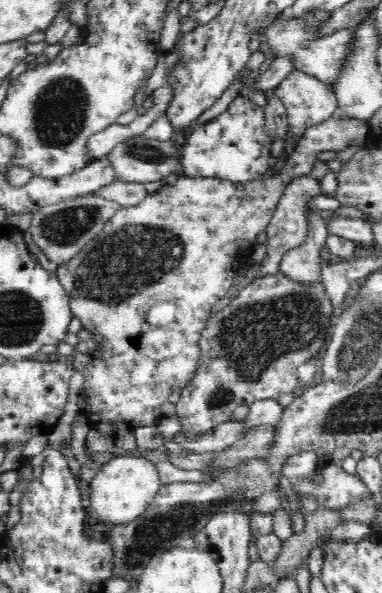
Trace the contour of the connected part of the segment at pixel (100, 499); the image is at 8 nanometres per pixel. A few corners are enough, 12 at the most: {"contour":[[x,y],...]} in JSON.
{"contour":[[132,453],[90,484],[106,525],[129,524],[162,487],[157,467]]}

